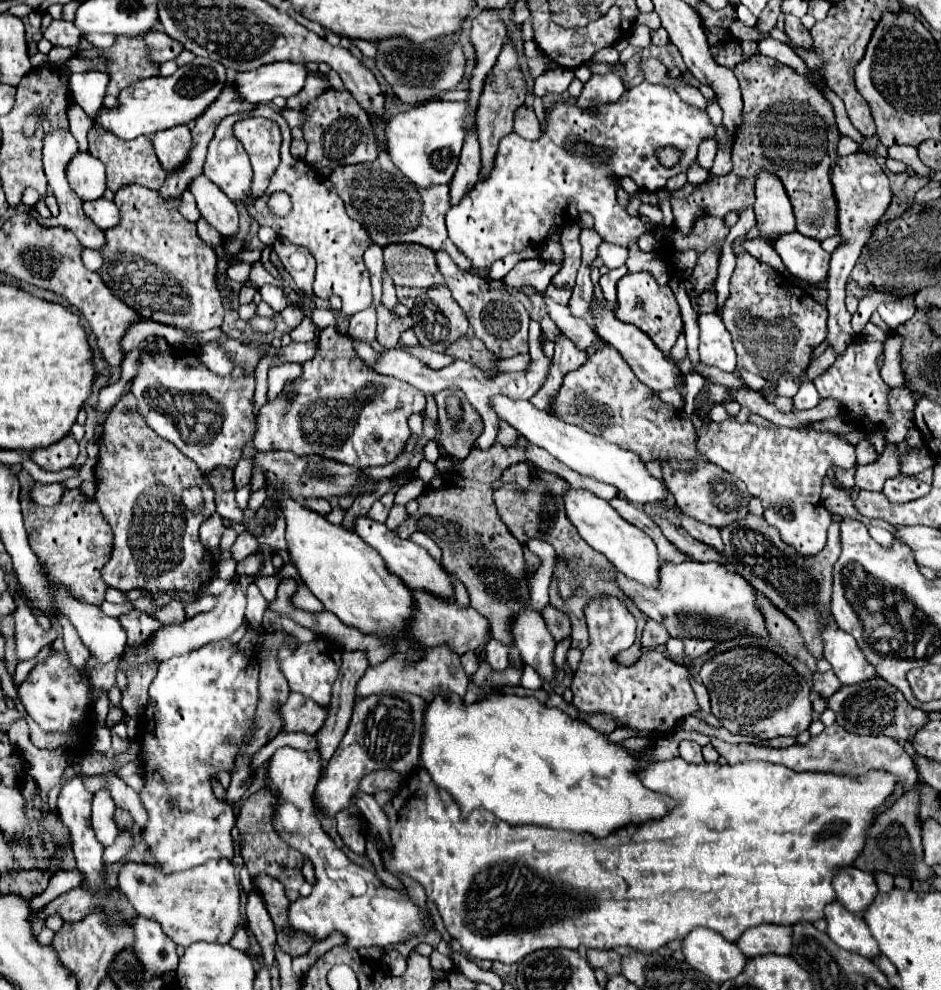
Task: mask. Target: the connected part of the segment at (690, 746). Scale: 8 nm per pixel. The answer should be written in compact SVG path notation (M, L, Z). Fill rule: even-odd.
M682 741L680 743L680 757L688 763L701 763L703 761L702 747L694 741Z

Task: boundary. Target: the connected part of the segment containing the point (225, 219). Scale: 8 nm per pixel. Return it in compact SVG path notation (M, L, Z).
M200 175L192 181L190 191L196 197L202 217L224 237L232 239L238 233L238 211L236 205L206 177Z

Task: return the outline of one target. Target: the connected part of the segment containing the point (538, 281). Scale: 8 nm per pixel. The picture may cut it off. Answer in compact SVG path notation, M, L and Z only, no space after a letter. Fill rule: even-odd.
M530 259L530 261L520 261L506 277L504 285L508 287L534 287L536 291L544 291L552 277L560 271L560 263L546 261L546 259Z

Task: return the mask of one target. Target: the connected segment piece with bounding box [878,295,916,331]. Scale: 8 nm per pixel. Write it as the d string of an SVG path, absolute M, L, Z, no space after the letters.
M904 295L904 299L896 301L896 303L882 303L882 307L878 307L880 317L888 323L888 327L894 331L898 325L906 323L912 315L914 315L914 297L912 295Z

